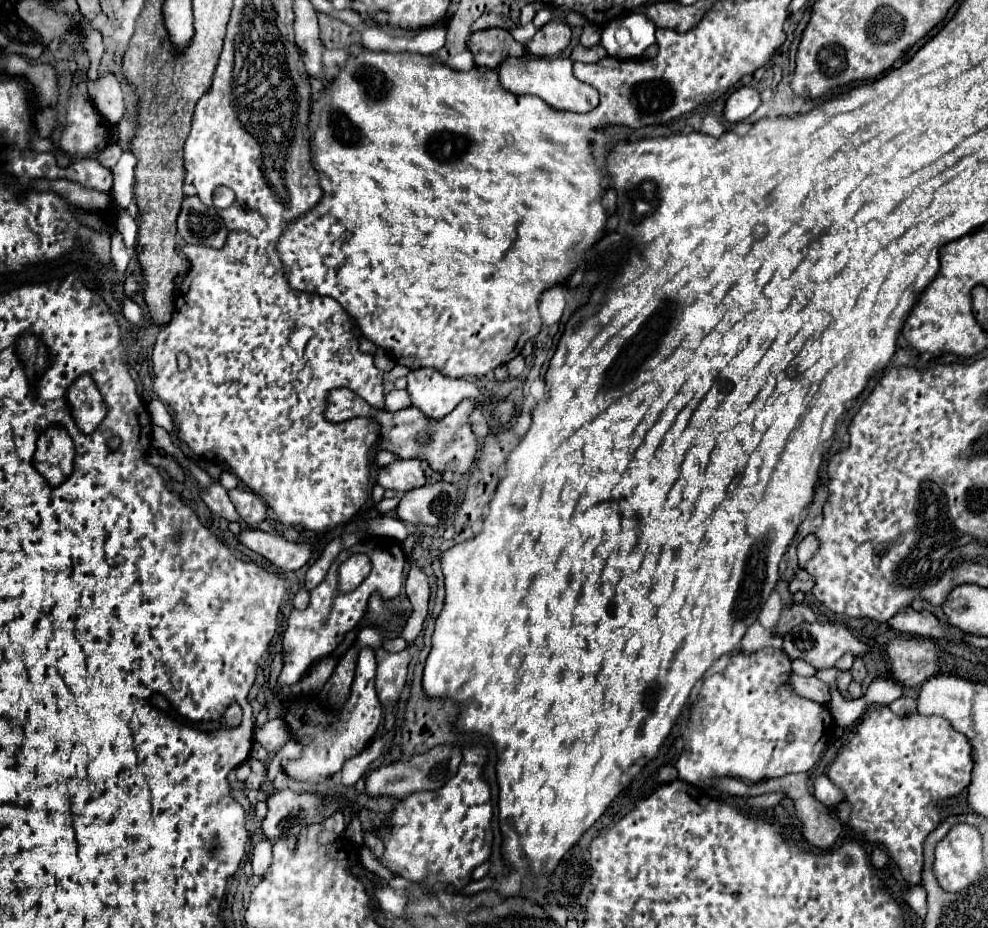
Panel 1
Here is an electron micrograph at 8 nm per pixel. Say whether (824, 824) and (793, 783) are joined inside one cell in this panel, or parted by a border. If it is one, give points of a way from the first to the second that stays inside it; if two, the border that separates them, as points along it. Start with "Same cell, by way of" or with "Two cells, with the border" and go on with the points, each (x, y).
Same cell, by way of (822, 817)

